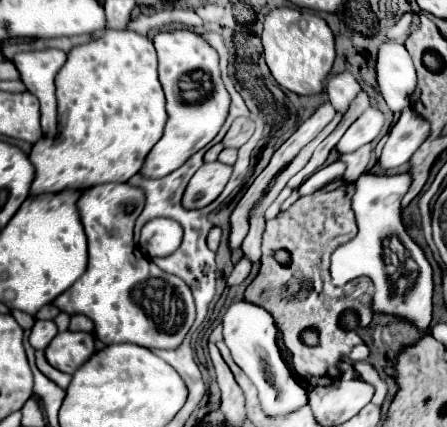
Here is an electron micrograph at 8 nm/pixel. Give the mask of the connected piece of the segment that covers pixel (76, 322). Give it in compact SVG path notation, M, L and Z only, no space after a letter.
M77 314L71 318L71 324L69 324L69 330L83 330L83 332L93 332L95 324L91 324L91 320L83 314Z

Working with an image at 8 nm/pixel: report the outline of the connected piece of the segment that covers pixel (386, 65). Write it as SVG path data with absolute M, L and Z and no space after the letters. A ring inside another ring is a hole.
M385 42L379 46L379 54L377 54L377 84L379 84L379 92L385 98L387 106L391 112L399 113L405 106L411 105L411 95L415 90L415 68L411 62L409 52L405 50L403 44L397 42Z

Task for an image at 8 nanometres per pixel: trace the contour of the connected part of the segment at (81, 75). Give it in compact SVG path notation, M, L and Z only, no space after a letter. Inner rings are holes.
M105 30L101 38L75 46L67 54L67 62L59 70L55 86L59 102L59 134L55 140L41 138L29 154L29 160L35 166L31 194L37 196L67 188L83 190L95 184L127 182L131 176L139 174L165 126L165 94L157 78L157 54L153 42L133 30Z

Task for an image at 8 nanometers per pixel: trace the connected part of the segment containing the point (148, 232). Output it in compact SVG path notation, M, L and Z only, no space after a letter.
M171 218L149 220L141 230L139 248L147 258L171 256L183 242L183 228Z

